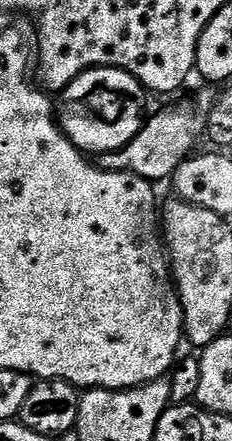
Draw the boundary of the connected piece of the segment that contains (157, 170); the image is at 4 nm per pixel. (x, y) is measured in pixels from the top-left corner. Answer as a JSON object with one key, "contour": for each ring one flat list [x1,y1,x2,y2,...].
{"contour":[[213,91,198,92,194,100,182,100,179,104,156,113,154,117,151,115,143,123,136,138,132,138,132,142,114,152,101,153,96,160,98,167,106,172,131,172,151,182,169,181,174,171,197,149,194,147,197,146,198,139,201,141,205,137,208,114,214,105,214,97]]}

